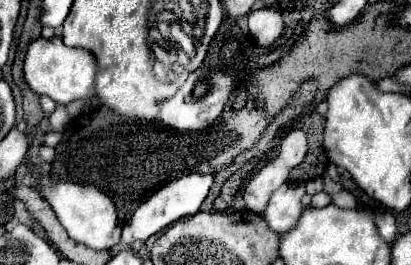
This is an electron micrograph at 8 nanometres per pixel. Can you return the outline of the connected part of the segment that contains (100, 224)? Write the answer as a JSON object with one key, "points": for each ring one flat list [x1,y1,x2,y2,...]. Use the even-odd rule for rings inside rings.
{"points":[[57,181,51,183,51,187,43,187,43,191,47,193,47,201,57,213,61,225,77,243,83,243,93,249,111,249,121,241,122,226,119,225,116,206,97,187]]}

